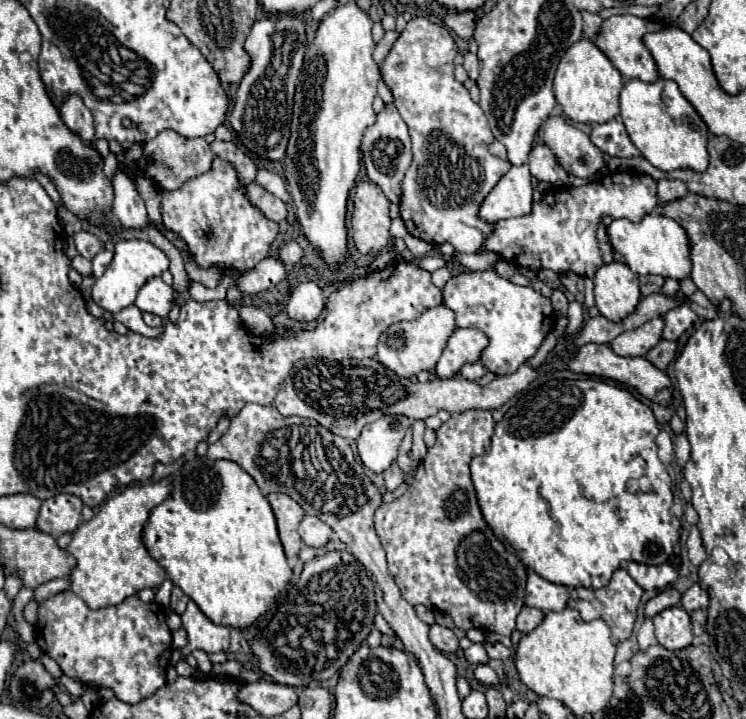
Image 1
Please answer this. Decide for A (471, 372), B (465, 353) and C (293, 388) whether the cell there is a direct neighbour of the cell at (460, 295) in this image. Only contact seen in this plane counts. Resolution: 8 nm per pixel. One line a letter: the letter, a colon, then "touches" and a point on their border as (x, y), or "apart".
A: touches (483, 365)
B: touches (482, 333)
C: touches (513, 371)

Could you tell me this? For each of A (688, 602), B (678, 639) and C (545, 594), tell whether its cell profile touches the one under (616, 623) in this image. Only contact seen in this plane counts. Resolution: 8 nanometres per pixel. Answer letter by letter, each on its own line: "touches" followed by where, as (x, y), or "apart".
A: apart
B: apart
C: touches (567, 597)

